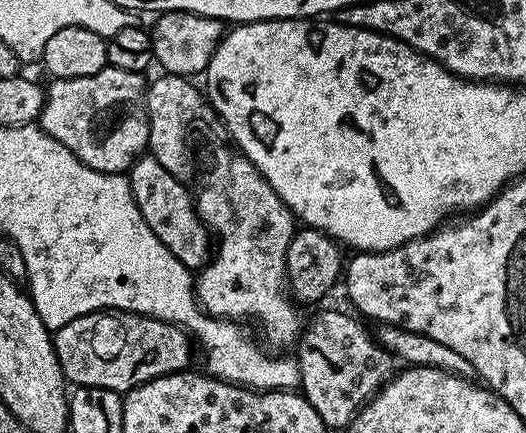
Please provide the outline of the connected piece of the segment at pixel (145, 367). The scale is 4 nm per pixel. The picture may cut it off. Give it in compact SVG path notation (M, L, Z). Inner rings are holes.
M115 310L91 312L74 318L74 322L66 322L66 326L55 329L54 343L56 357L69 385L81 388L98 386L121 394L159 376L185 371L191 365L188 363L192 360L192 348L194 349L193 337L179 324L156 320L153 316L140 316L137 312Z

